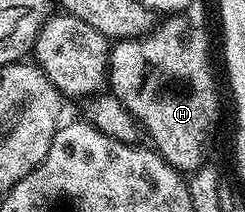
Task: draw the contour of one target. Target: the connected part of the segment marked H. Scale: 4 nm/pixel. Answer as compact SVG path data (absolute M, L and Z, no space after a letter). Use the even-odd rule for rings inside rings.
M170 16L165 19L166 23L155 25L153 29L142 35L141 38L127 38L113 43L110 52L110 68L108 71L108 86L113 94L132 112L132 116L137 122L142 123L143 131L151 138L153 149L161 154L162 159L168 165L174 167L179 172L193 172L199 170L201 166L207 165L206 153L210 150L210 137L214 134L214 121L218 118L218 90L214 87L214 74L210 71L210 42L206 39L206 34L198 26L193 26L186 16Z

